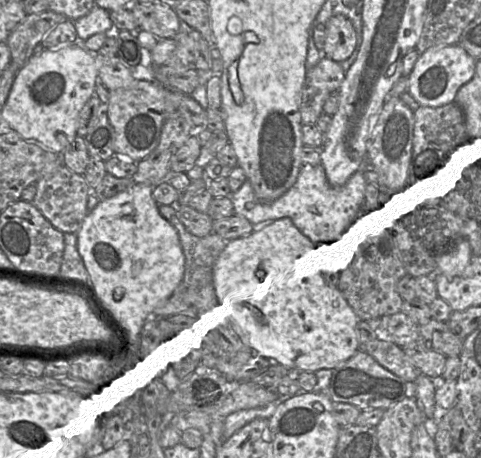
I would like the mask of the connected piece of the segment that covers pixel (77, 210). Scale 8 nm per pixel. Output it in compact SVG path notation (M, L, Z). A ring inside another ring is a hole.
M62 165L57 170L45 175L36 183L34 206L42 215L62 233L78 233L88 212L88 198L91 188L84 175L72 172Z

